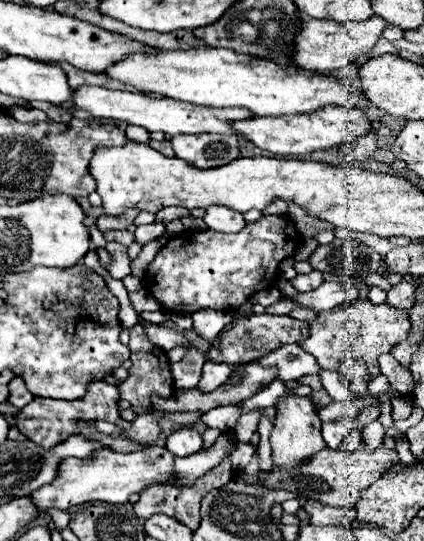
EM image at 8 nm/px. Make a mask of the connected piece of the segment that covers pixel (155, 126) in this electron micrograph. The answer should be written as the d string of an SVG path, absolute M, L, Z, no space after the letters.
M79 86L73 90L71 104L79 110L89 112L95 120L117 120L125 124L141 126L149 132L163 132L165 136L177 134L203 134L203 132L217 132L217 134L233 134L229 126L231 120L251 118L251 112L245 108L213 108L213 106L199 106L191 102L181 102L173 98L151 98L147 94L123 92L123 90L107 90L99 86Z

